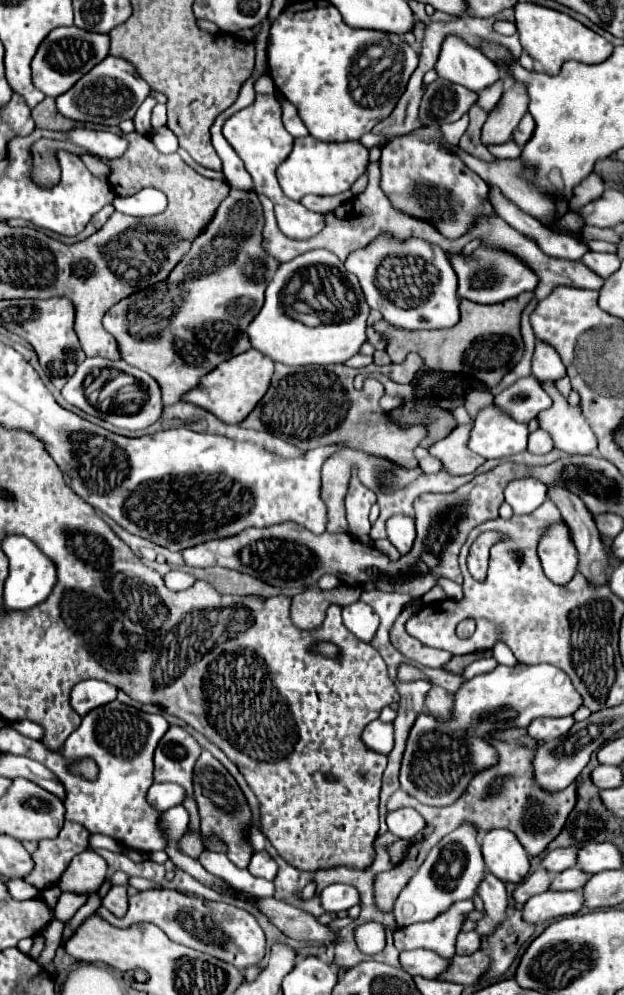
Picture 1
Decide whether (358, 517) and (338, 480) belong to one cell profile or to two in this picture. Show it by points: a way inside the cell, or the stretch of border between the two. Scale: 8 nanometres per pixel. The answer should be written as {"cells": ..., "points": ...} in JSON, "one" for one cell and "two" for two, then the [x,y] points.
{"cells":"two","points":[[348,533],[349,523],[346,519],[345,498],[351,478],[353,476],[358,477],[369,490],[376,493]]}

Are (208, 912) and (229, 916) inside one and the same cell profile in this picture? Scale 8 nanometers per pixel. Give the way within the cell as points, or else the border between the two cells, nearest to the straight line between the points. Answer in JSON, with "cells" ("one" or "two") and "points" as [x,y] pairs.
{"cells":"one","points":[[219,917]]}

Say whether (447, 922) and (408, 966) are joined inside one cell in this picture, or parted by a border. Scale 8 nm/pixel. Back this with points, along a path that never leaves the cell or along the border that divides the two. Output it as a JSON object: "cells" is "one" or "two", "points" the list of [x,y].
{"cells":"two","points":[[400,953],[409,950],[427,949],[436,952],[437,954],[439,954],[440,957],[451,959]]}

